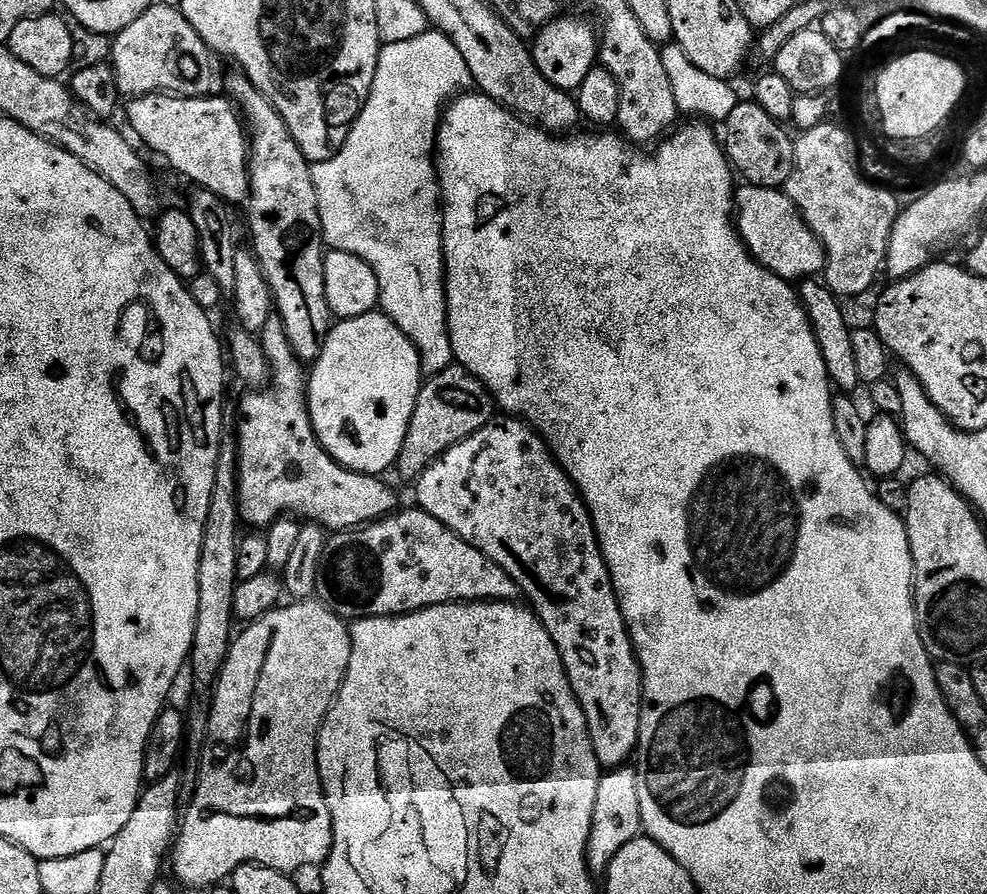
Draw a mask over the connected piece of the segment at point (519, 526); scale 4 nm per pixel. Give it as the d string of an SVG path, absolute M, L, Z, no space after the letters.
M500 419L488 424L482 430L478 430L470 438L458 442L450 450L446 450L440 455L440 459L429 465L414 481L414 487L416 487L415 503L426 514L438 518L438 522L442 522L442 526L454 530L454 534L458 534L460 540L470 542L470 546L482 550L482 554L486 558L498 562L498 566L502 566L502 570L506 570L506 574L510 574L510 578L514 578L514 582L519 586L526 600L528 596L529 602L527 601L527 603L530 605L531 611L536 613L536 617L542 622L542 626L546 626L554 646L558 646L568 681L584 711L584 717L590 730L590 742L594 746L594 754L598 758L601 769L623 768L633 759L636 745L640 743L640 707L644 701L644 679L640 673L640 663L636 657L632 639L628 636L628 623L624 621L624 615L610 578L610 570L606 566L596 531L592 525L592 515L588 513L588 508L584 505L580 493L576 491L572 479L564 473L564 469L560 467L556 457L549 452L544 439L523 420Z

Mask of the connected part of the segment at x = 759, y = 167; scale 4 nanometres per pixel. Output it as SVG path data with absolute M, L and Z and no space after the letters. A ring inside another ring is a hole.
M740 102L730 116L722 123L722 147L729 164L738 173L745 185L753 184L759 188L783 189L794 170L796 145L793 137L788 137L789 129L778 123L762 106L754 102Z

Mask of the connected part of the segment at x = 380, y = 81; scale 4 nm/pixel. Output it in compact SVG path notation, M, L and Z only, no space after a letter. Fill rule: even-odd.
M427 30L418 34L417 37L410 38L409 41L385 44L380 49L378 70L374 74L374 86L370 86L366 106L362 106L359 118L352 124L352 129L348 131L348 137L342 146L342 150L338 154L334 154L334 158L330 158L321 164L312 165L312 181L314 182L314 190L318 194L318 214L322 222L325 245L331 251L349 252L358 258L362 258L362 262L366 262L366 266L370 266L370 270L374 270L374 278L378 278L378 290L380 291L379 311L389 316L394 322L394 326L398 326L398 330L402 330L402 334L406 334L406 338L410 338L410 342L420 355L421 373L428 378L437 376L439 372L453 367L454 364L450 330L448 329L448 299L444 293L444 239L442 238L444 213L440 198L440 181L436 179L436 162L434 159L436 133L449 101L467 93L472 87L470 66L466 66L466 58L462 58L462 54L458 54L458 46L454 46L454 42L450 42L450 38L446 34Z

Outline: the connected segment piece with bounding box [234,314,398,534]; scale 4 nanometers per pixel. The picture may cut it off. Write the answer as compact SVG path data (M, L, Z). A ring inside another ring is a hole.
M273 314L264 329L258 333L258 339L261 346L264 348L264 353L268 359L268 366L270 369L270 383L267 386L261 387L259 390L245 391L245 396L240 400L240 409L235 409L235 425L234 437L236 440L236 448L239 452L237 458L237 466L239 472L237 474L237 498L239 500L239 519L249 524L249 529L252 530L267 530L280 517L287 514L289 517L299 518L304 522L311 522L319 524L321 528L327 530L329 533L335 534L337 532L351 532L353 528L363 528L366 524L374 524L384 519L385 516L392 515L397 511L398 504L396 504L396 492L392 488L387 488L383 484L383 479L380 476L367 476L361 472L351 472L348 468L343 468L330 453L325 450L320 444L320 440L316 437L316 431L312 425L312 419L308 413L308 398L306 395L306 368L300 359L294 354L294 350L290 346L290 342L286 338L286 330L282 326L280 317Z

